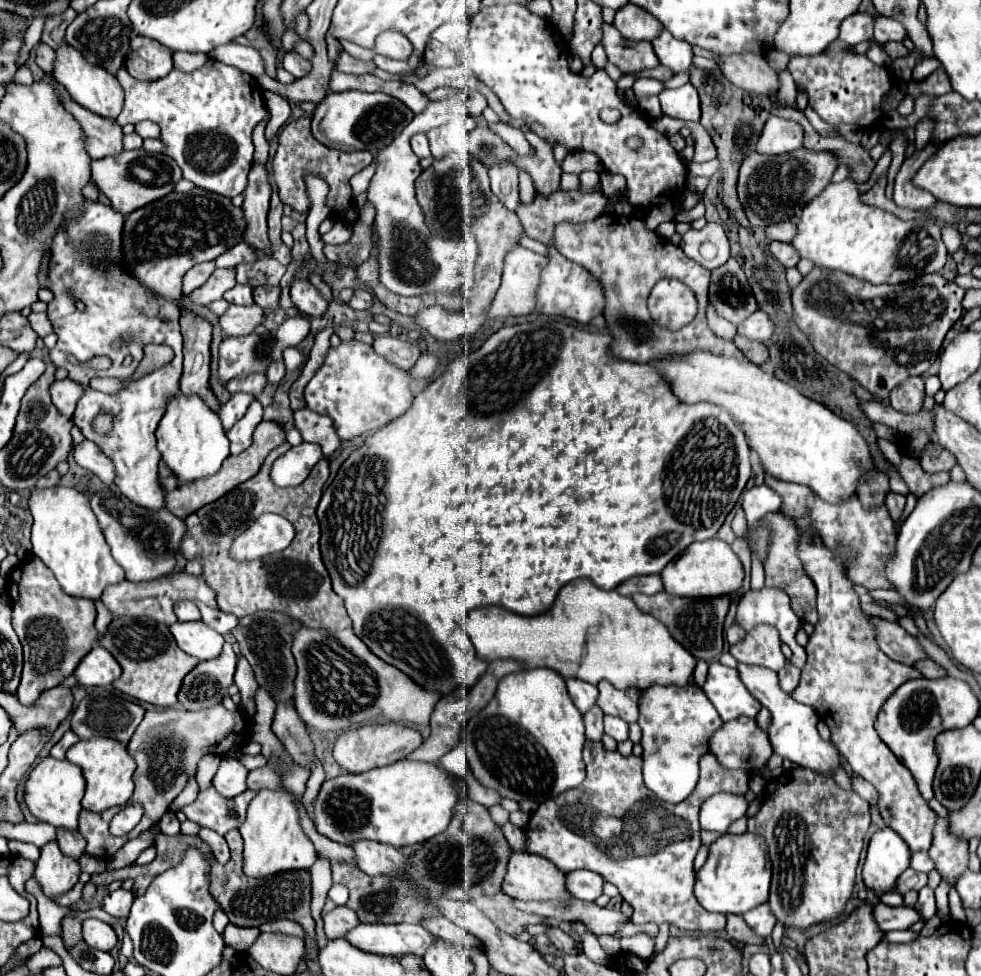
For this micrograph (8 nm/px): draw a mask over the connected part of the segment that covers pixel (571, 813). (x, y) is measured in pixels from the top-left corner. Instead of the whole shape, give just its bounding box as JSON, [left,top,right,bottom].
[522,743,748,933]

